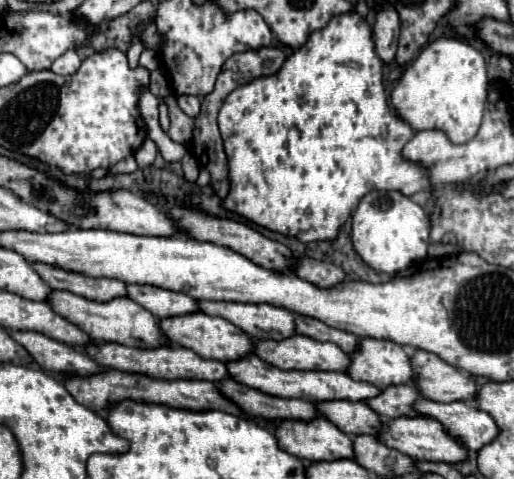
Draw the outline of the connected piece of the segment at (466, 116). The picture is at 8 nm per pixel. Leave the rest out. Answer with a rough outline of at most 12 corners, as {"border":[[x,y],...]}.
{"border":[[442,37],[390,95],[414,131],[466,143],[480,129],[482,53]]}

